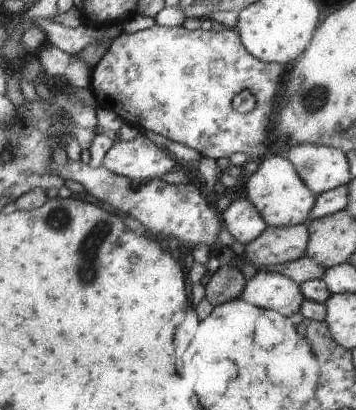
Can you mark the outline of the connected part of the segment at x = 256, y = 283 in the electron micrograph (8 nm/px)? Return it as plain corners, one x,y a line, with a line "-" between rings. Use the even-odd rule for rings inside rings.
279,271
258,272
247,282
242,298
257,307
273,309
285,316
299,313
306,297
301,284

